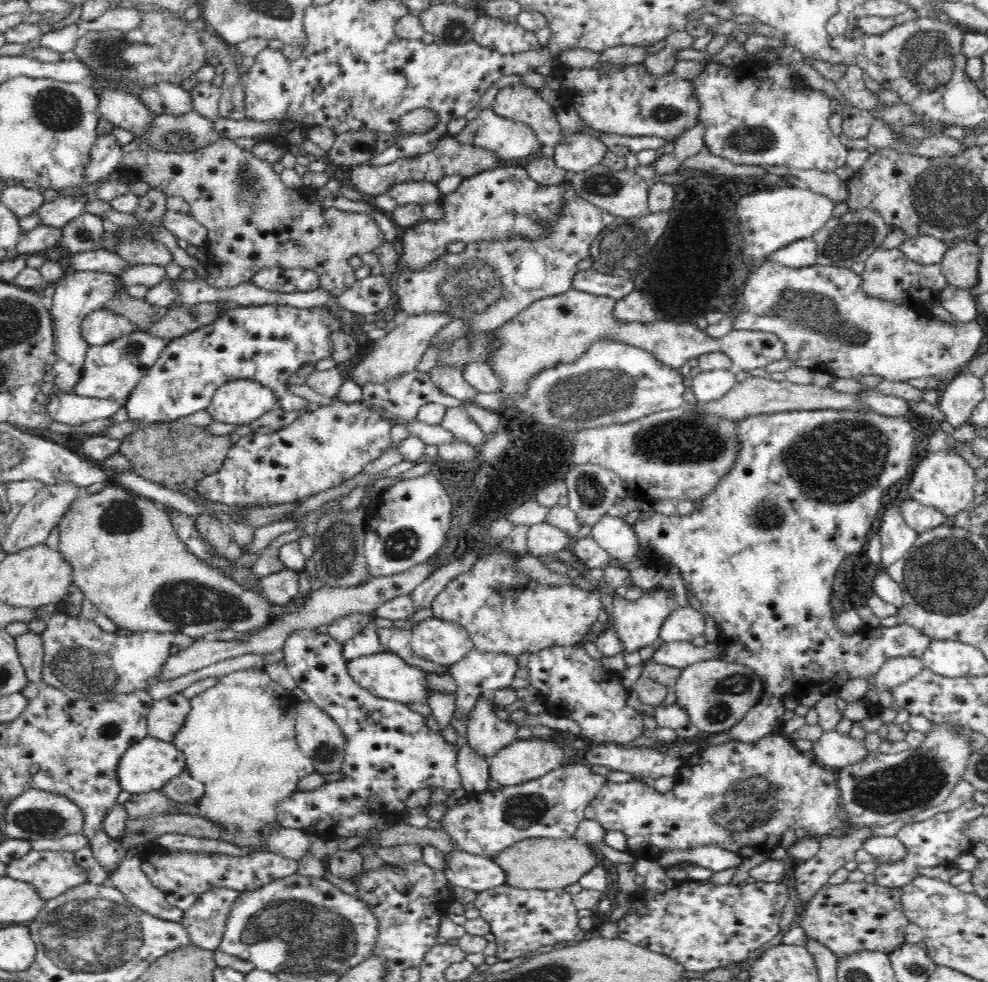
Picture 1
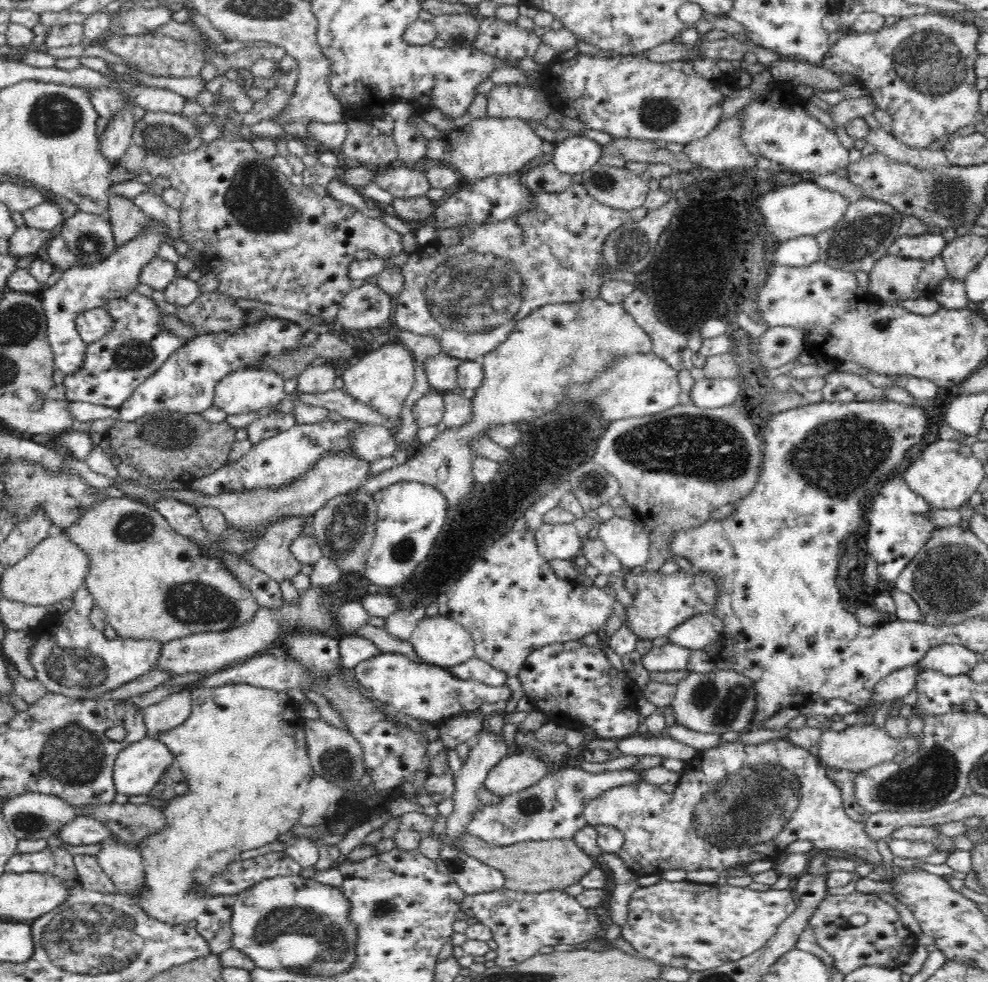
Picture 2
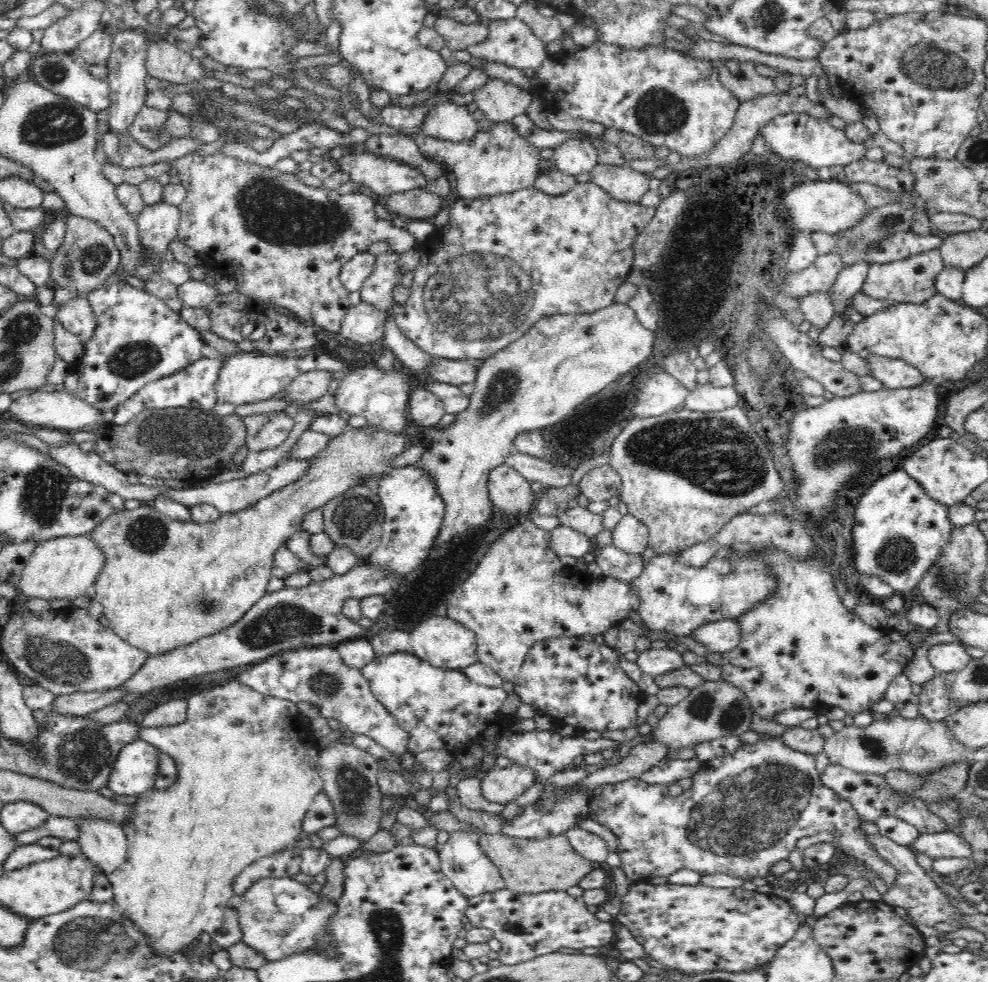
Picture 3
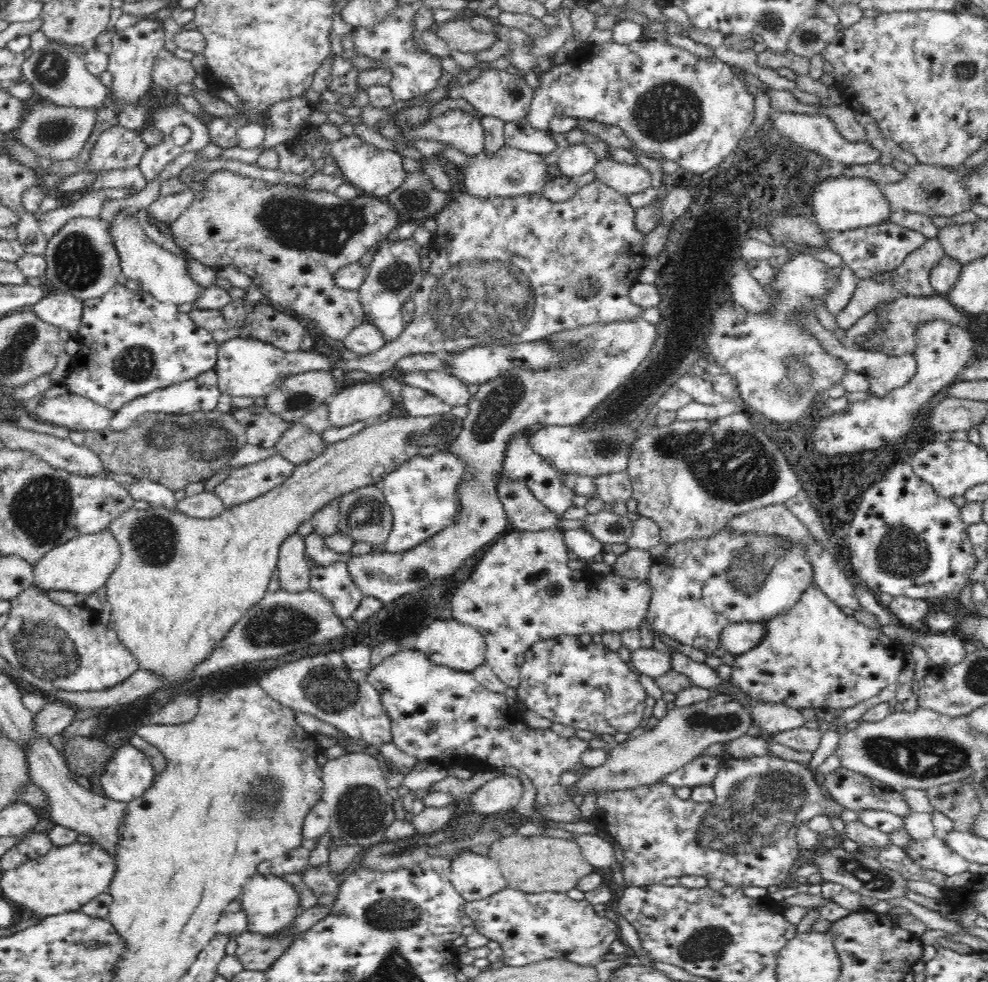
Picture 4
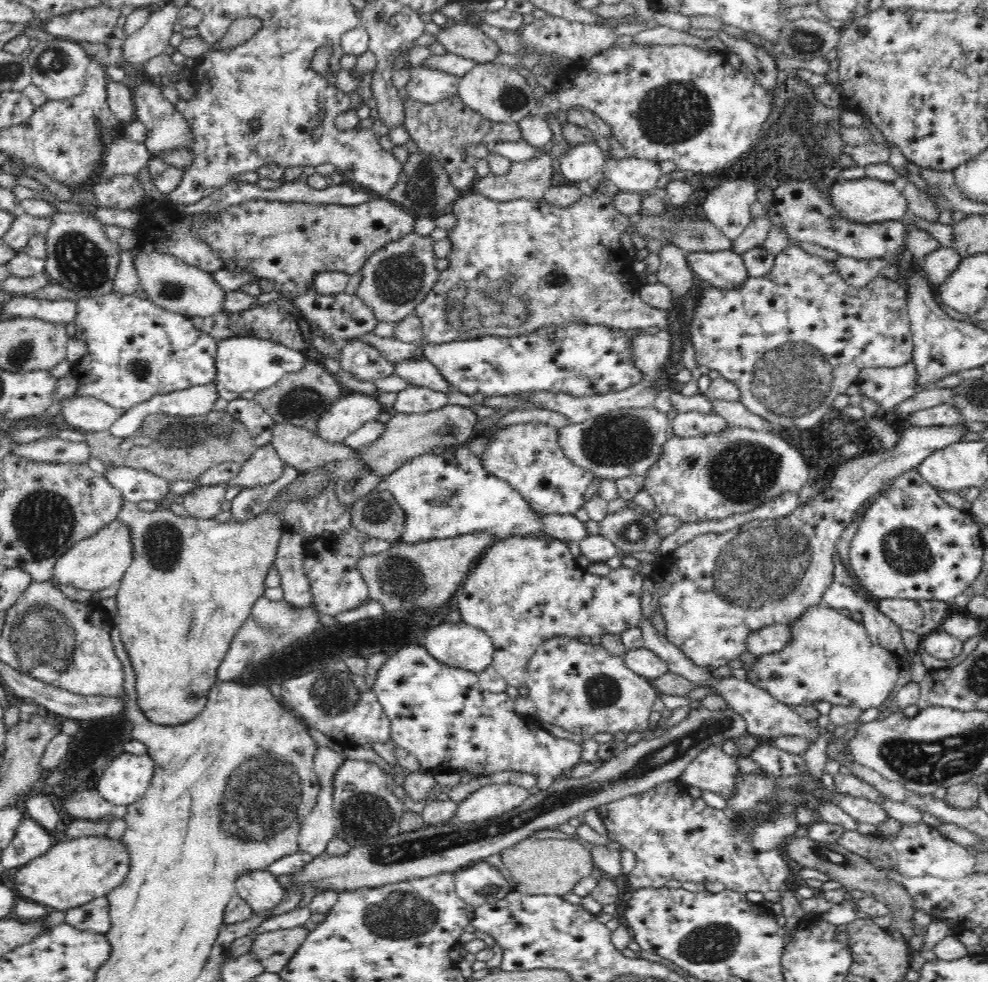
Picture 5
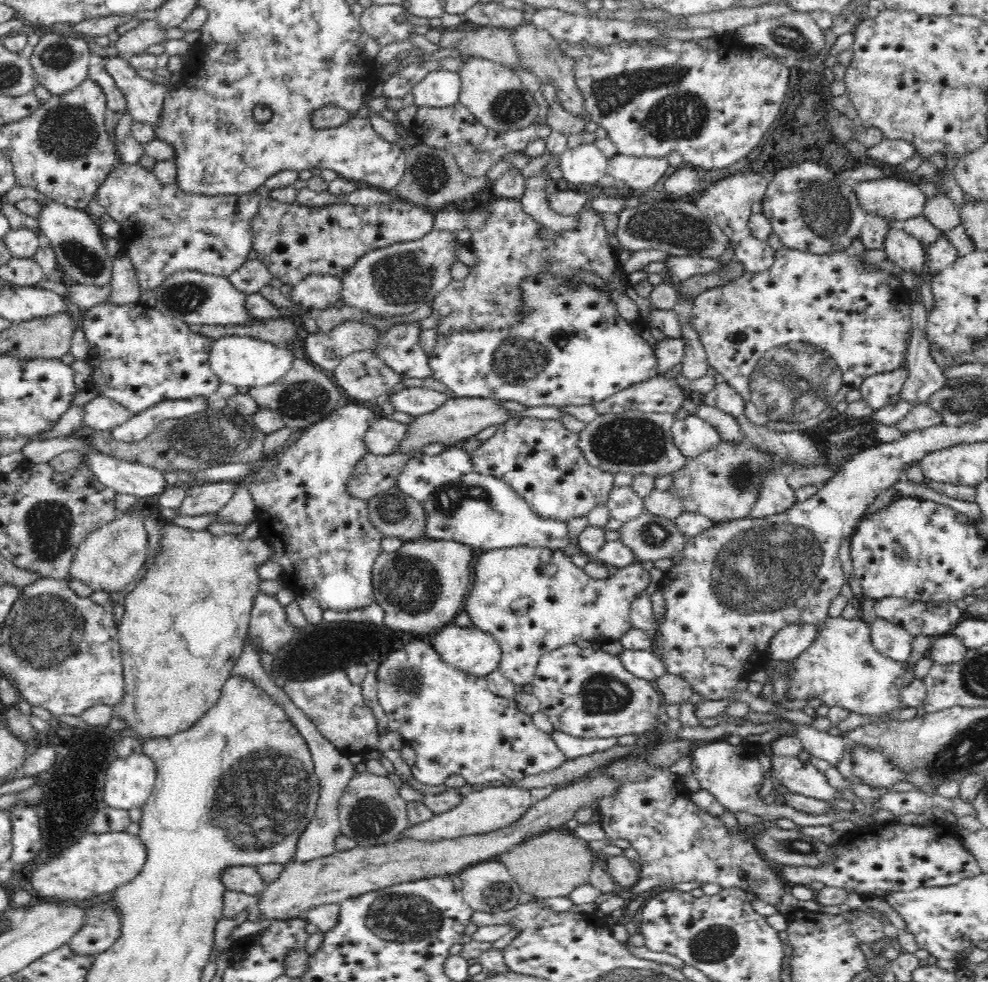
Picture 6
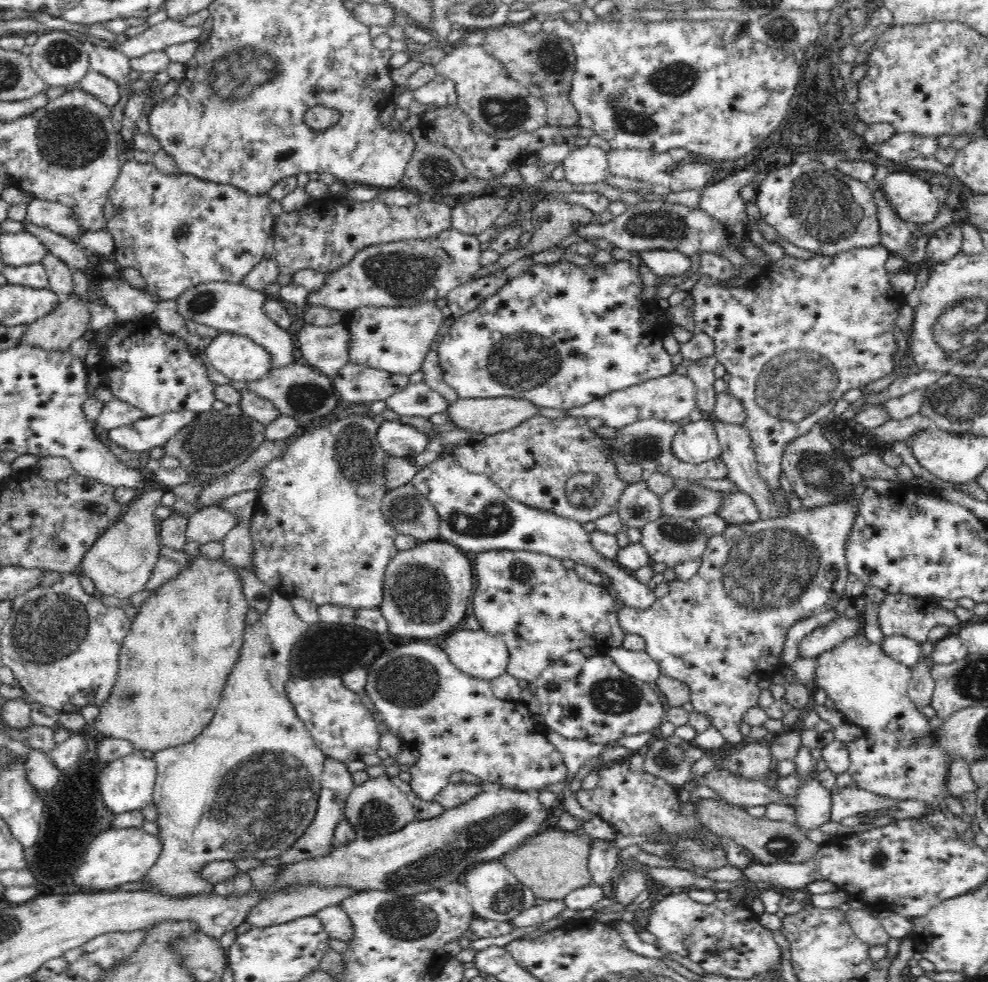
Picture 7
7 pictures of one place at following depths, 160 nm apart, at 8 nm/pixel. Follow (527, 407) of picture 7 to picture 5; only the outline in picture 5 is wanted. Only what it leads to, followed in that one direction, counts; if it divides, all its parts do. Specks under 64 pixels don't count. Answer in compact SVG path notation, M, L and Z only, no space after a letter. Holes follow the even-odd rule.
M447 404L438 410L420 414L404 414L396 413L390 421L387 422L386 430L382 436L374 441L369 447L364 450L358 450L363 453L361 460L363 460L376 474L388 476L392 474L397 468L400 468L404 463L410 462L415 456L432 452L434 446L454 447L455 445L466 445L470 440L476 437L475 426L480 420L476 415L472 406L462 406L458 404Z

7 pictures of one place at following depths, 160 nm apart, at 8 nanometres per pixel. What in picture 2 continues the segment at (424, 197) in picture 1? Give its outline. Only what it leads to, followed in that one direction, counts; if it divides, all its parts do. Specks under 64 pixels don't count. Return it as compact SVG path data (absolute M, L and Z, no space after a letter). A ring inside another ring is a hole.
M393 164L384 169L375 168L372 179L395 198L419 197L427 194L431 187L424 172L412 166L397 167Z

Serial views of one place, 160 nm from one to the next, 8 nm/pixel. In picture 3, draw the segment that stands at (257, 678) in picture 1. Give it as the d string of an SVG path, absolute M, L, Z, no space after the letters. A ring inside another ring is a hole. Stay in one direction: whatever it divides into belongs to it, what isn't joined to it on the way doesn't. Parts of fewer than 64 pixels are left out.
M238 679L225 682L223 686L204 689L190 696L187 702L186 721L172 726L152 728L140 726L138 738L149 742L159 752L169 754L175 760L177 779L168 788L153 787L132 804L132 814L128 816L126 823L122 824L127 836L127 856L116 870L106 875L112 885L112 903L116 905L116 911L124 919L130 919L134 923L136 931L140 931L148 939L148 945L160 957L171 957L176 953L183 953L198 944L200 940L206 939L205 926L208 924L212 912L220 905L226 904L234 895L238 895L235 894L234 886L236 877L250 864L275 855L276 852L292 848L295 842L304 836L302 828L305 814L315 796L323 792L323 778L316 769L321 747L317 739L314 738L310 727L302 723L302 716L294 702L264 696Z

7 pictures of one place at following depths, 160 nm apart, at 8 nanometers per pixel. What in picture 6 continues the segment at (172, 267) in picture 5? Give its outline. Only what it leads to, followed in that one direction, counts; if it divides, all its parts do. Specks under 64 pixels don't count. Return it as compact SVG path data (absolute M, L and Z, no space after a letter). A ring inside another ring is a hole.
M180 271L155 290L156 308L166 316L173 316L189 325L220 325L238 327L259 321L247 309L246 292L240 292L224 275L214 276L198 271Z

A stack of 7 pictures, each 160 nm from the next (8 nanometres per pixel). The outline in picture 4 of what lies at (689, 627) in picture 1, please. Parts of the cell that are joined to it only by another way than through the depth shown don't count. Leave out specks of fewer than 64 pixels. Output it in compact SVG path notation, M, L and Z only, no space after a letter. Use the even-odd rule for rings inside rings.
M744 622L742 624L730 625L722 632L722 648L729 653L738 656L758 648L762 640L766 640L768 629L762 622Z

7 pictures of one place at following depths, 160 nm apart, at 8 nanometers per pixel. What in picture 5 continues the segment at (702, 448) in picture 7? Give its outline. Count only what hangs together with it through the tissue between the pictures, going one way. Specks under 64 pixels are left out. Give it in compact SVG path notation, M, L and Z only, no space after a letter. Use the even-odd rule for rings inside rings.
M679 412L672 420L672 430L676 437L701 437L719 433L726 427L726 419L716 413Z

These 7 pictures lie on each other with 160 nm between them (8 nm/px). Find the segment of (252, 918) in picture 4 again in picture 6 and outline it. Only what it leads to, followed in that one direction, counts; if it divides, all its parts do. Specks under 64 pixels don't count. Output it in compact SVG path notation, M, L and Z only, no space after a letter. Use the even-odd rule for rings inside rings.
M228 866L220 876L224 888L242 891L257 898L266 888L266 883L253 866Z

